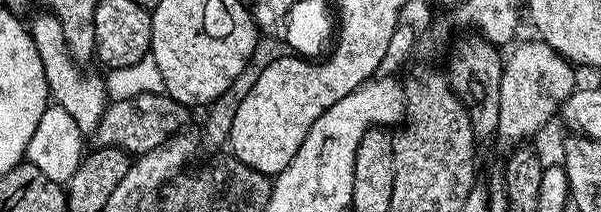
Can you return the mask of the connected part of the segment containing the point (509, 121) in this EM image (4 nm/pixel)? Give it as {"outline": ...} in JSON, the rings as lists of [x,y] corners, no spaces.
{"outline":[[[534,41],[534,43],[518,42],[510,55],[503,63],[503,81],[499,85],[499,125],[497,135],[505,138],[509,145],[517,145],[522,141],[529,141],[536,131],[541,131],[553,119],[553,114],[560,112],[564,108],[565,102],[573,96],[573,92],[578,90],[577,75],[574,64],[568,59],[564,59],[551,45]]]}

